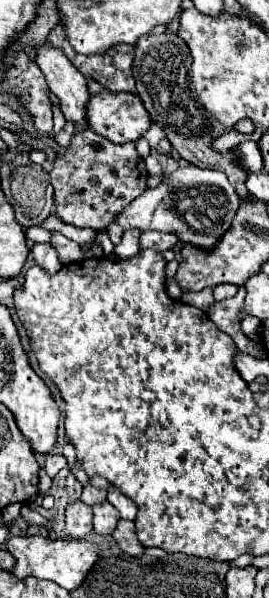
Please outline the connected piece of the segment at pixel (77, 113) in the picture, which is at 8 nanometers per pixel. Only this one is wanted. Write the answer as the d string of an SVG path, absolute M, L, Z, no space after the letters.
M49 43L37 51L35 63L45 73L47 85L55 97L61 101L61 113L69 123L79 127L79 131L91 129L87 123L87 103L89 91L85 77L71 65L63 51L53 49Z

